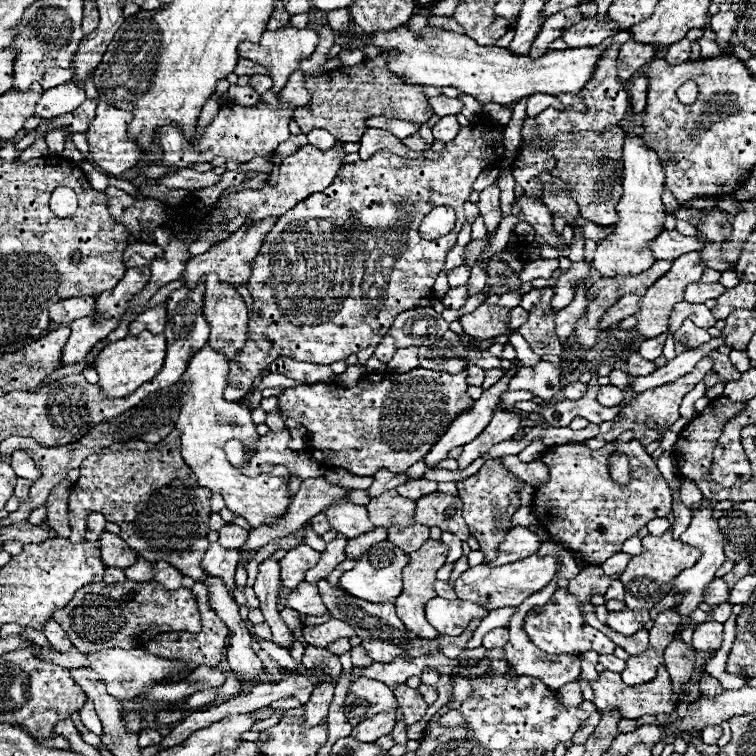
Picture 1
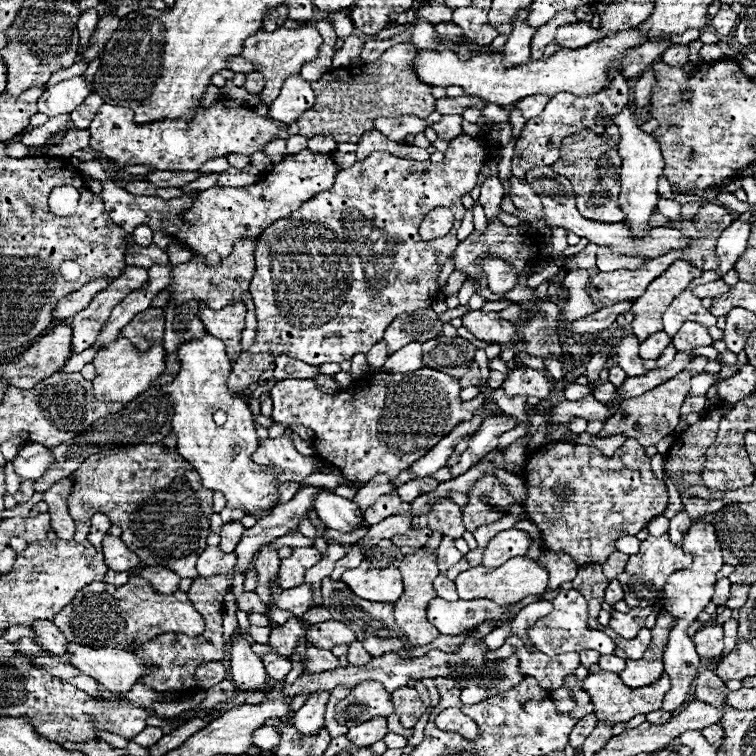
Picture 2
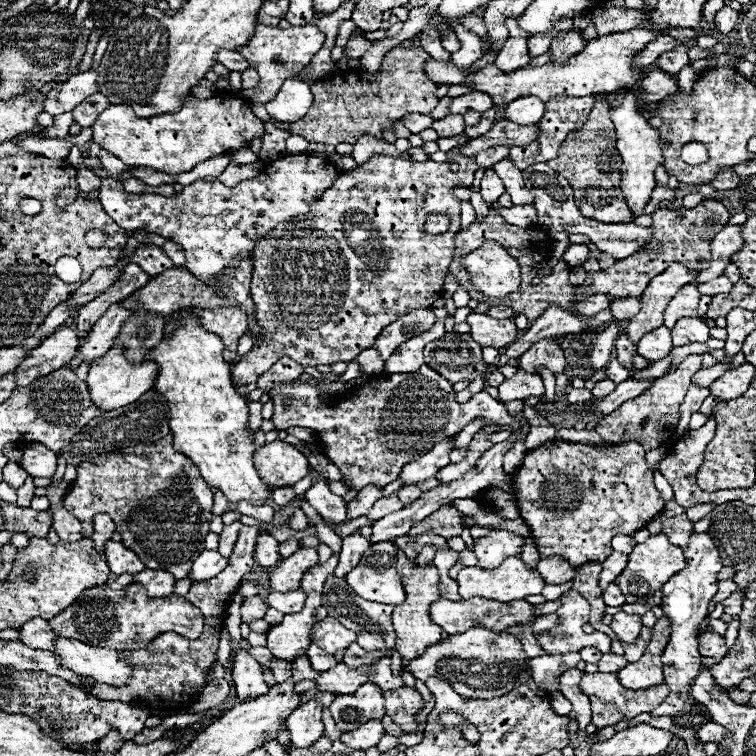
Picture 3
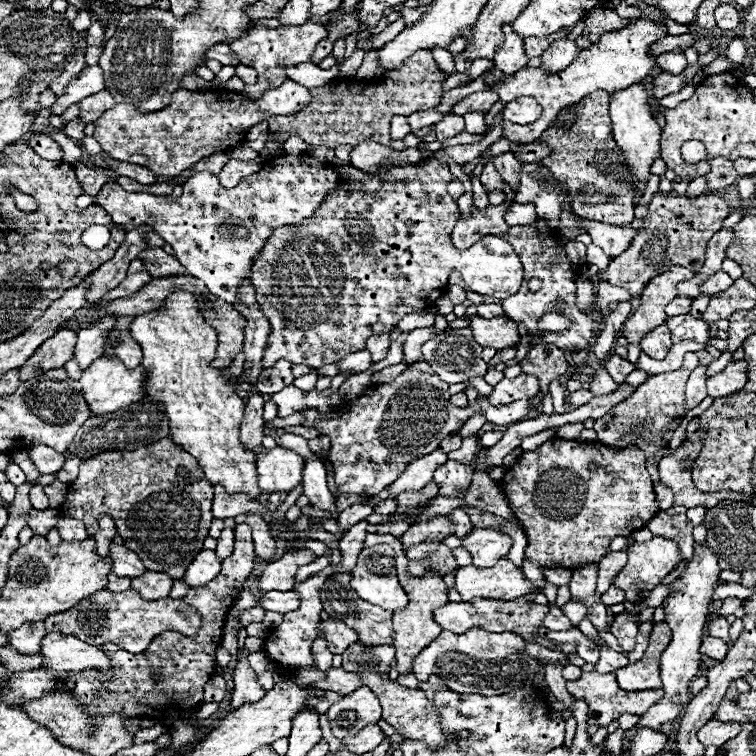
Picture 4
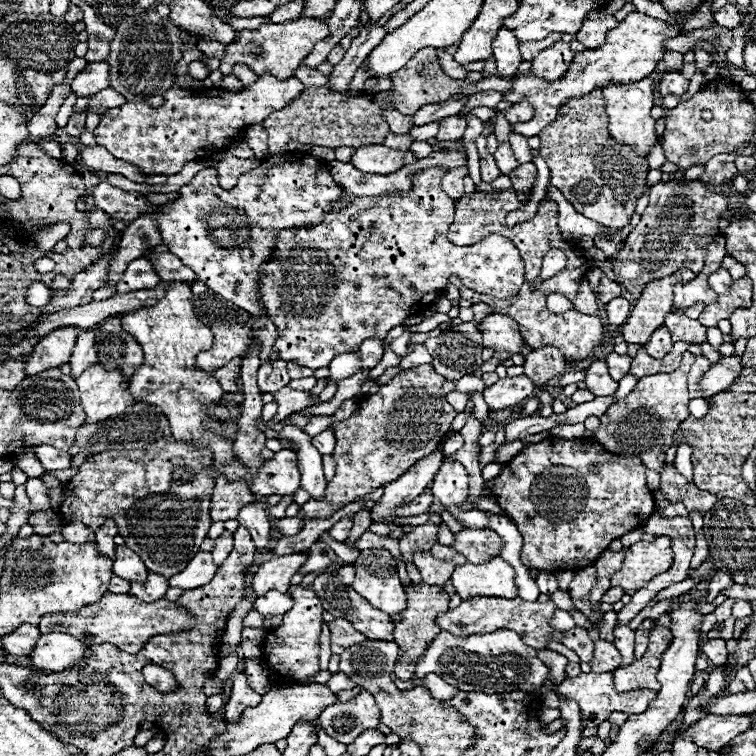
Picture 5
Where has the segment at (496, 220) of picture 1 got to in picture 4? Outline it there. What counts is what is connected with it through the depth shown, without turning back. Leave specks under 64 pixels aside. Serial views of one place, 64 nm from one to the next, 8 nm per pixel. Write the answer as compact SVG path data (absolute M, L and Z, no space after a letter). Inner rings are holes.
M492 162L484 166L484 172L480 176L480 182L484 184L484 190L486 192L502 192L504 190L504 182L500 180L500 174L496 172L496 168L494 168Z

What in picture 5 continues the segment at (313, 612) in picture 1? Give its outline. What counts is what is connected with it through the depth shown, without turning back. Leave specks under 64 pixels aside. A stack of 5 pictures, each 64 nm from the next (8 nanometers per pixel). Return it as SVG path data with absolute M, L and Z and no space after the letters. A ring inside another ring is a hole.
M266 592L264 596L256 598L254 608L256 612L268 616L268 614L284 614L288 612L288 608L292 608L294 600L292 596L288 596L288 592Z

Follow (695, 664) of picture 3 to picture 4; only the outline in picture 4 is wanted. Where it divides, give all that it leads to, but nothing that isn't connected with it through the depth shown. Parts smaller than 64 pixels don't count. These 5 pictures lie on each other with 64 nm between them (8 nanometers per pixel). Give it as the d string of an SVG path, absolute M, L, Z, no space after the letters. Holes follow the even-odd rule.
M694 544L694 556L688 562L688 568L684 570L684 576L680 576L680 580L674 580L672 584L668 584L668 588L672 590L672 594L664 600L666 606L664 614L666 614L666 622L672 630L672 642L668 644L668 648L662 652L660 664L662 664L662 684L664 684L664 698L652 706L642 720L630 728L626 732L624 742L628 740L628 736L634 734L636 728L652 728L652 730L660 730L660 724L666 720L676 720L680 716L680 712L684 710L684 706L690 700L690 682L696 678L698 670L700 670L700 642L702 642L702 630L706 624L706 616L708 616L708 604L712 602L712 594L714 594L714 586L718 582L720 576L720 566L718 566L718 556L712 554L712 548L708 548L706 544Z

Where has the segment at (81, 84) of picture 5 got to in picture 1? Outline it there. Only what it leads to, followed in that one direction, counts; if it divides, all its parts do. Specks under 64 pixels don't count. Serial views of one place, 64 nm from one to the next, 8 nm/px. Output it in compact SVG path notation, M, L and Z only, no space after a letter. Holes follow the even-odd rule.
M70 82L60 84L56 88L44 90L44 94L40 96L40 100L34 108L34 116L50 120L50 118L74 112L84 100L86 100L86 94L80 86L70 84Z

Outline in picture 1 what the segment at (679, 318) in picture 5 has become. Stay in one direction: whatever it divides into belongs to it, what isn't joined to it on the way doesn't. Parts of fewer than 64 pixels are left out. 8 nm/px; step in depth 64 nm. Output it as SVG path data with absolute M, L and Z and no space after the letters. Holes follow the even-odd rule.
M684 320L680 330L674 334L676 340L676 354L682 354L686 350L694 350L706 342L710 342L710 334L702 328L698 328L692 320Z

